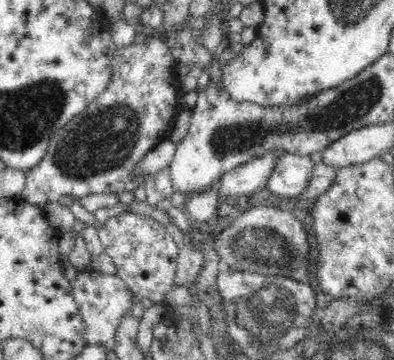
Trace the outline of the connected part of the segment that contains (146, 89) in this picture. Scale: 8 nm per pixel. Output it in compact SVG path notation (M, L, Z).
M152 34L150 37L140 44L130 44L121 48L117 48L116 53L114 53L113 60L111 61L111 78L103 89L103 92L96 97L93 102L89 103L89 108L85 111L81 117L76 116L68 125L64 125L64 129L58 130L54 135L52 135L49 148L45 153L42 161L38 165L35 165L32 169L29 169L26 173L25 186L22 190L20 197L31 203L32 205L37 205L38 207L44 208L45 205L52 202L58 202L61 197L64 196L74 196L75 198L86 197L91 193L116 193L121 194L123 191L134 191L138 186L145 185L145 179L150 175L135 175L133 169L139 164L139 161L147 154L152 151L152 148L168 139L171 131L174 129L174 121L176 121L176 115L178 115L179 107L186 106L183 99L184 95L187 93L184 91L180 83L180 78L176 76L175 62L171 55L170 47L166 46L166 41L162 35Z

